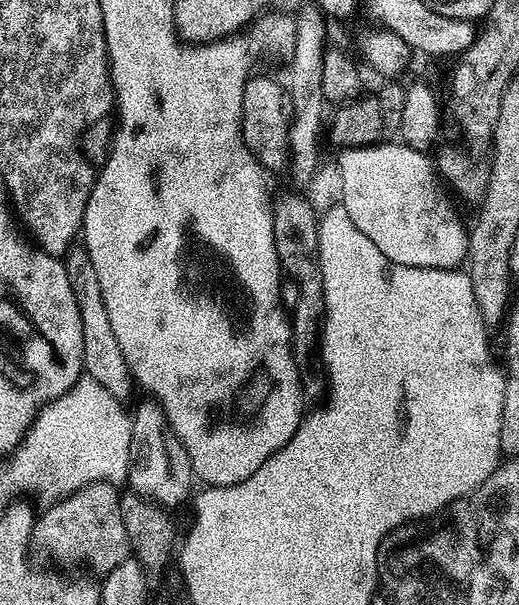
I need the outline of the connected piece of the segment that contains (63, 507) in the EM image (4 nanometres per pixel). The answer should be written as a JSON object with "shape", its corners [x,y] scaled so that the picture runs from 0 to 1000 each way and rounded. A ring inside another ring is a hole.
{"shape":[[[179,795],[152,812],[100,830],[87,850],[64,868],[64,899],[121,931],[168,929],[191,950],[210,947],[229,931],[247,926],[252,909],[245,874],[237,871],[227,803],[208,795]]]}

